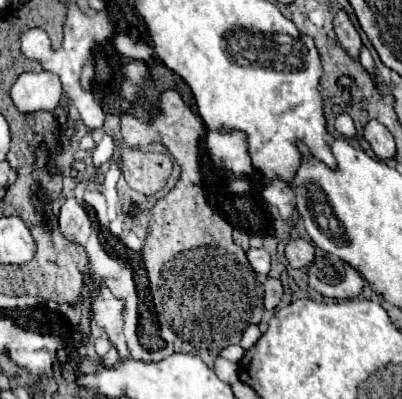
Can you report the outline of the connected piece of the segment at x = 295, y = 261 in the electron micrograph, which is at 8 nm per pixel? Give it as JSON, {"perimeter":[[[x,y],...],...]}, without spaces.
{"perimeter":[[[292,238],[286,244],[286,260],[292,268],[308,268],[314,260],[314,246],[306,238]]]}

